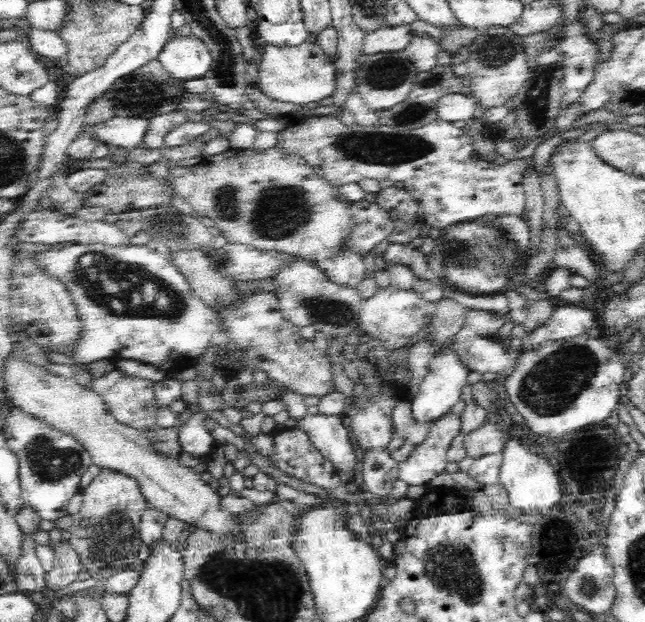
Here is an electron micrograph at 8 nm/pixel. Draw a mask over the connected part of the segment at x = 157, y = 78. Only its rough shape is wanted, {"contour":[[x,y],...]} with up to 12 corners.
{"contour":[[157,59],[100,98],[150,120],[177,109],[185,92]]}

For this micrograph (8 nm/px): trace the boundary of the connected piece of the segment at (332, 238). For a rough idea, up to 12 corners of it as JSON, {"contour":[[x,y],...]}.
{"contour":[[230,149],[165,178],[230,244],[355,287],[348,206],[303,157]]}

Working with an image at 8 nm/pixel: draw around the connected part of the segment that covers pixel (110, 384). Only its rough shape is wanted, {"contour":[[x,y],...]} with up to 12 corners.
{"contour":[[114,369],[91,389],[140,431],[157,427],[153,380]]}

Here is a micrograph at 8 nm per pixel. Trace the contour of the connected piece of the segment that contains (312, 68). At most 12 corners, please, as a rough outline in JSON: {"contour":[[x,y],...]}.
{"contour":[[256,41],[257,82],[278,102],[331,96],[336,70],[317,42]]}

